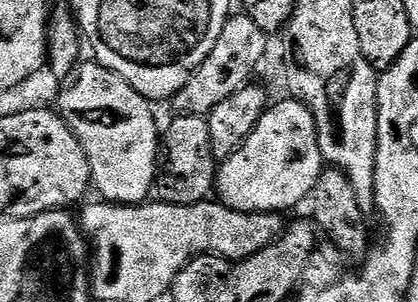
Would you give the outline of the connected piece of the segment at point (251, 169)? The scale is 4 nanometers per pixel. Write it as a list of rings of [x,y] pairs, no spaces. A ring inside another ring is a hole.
[[[286,97],[280,103],[272,102],[267,111],[257,121],[253,133],[228,159],[222,160],[217,167],[217,199],[234,211],[274,211],[287,213],[304,198],[310,196],[317,185],[317,177],[325,170],[321,145],[317,141],[317,125],[313,113],[304,103],[294,97]]]

